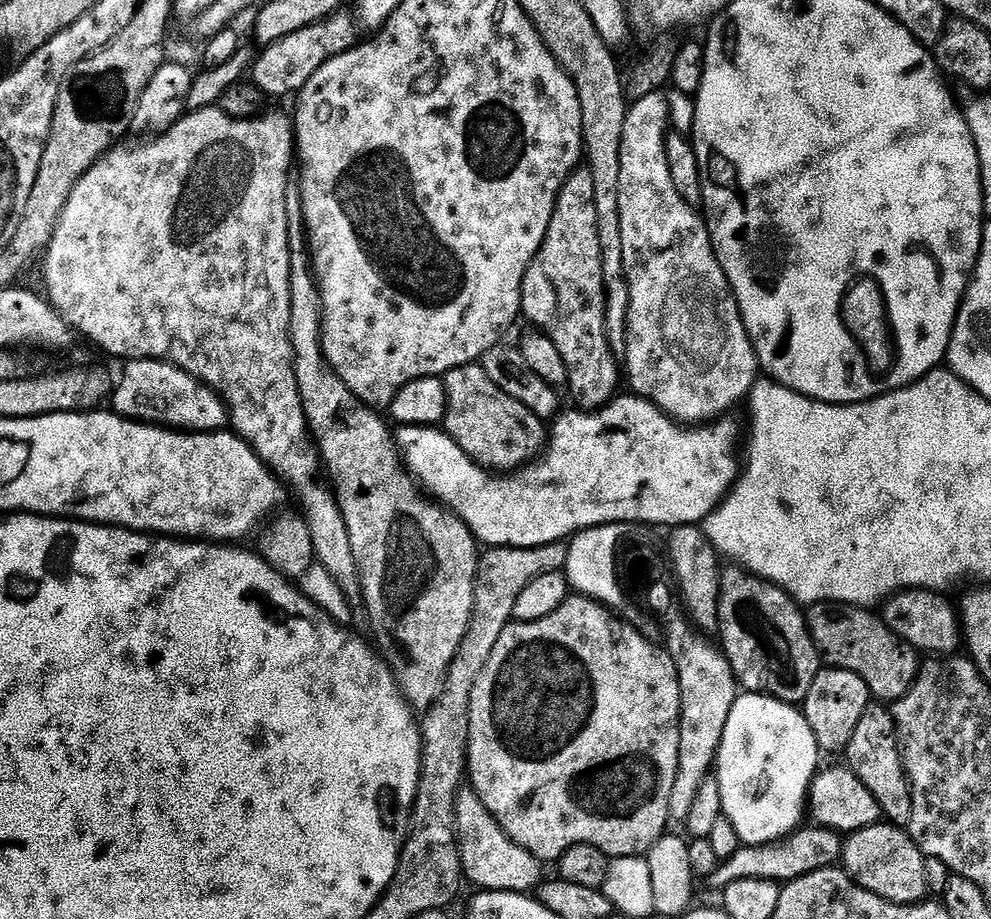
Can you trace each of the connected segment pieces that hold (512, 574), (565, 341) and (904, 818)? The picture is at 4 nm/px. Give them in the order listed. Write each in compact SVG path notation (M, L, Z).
M564 542L533 548L488 548L481 555L480 569L476 572L477 592L474 594L472 621L462 638L462 646L448 669L446 691L442 696L447 707L467 704L474 682L478 674L482 674L482 666L486 666L490 650L494 650L494 642L502 638L502 630L506 630L512 620L514 602L518 602L518 594L522 594L522 590L531 580L538 578L538 574L561 571L566 561L568 544Z
M577 170L561 183L556 194L556 212L552 215L542 246L530 262L520 291L523 319L528 319L533 329L542 331L556 346L566 366L567 389L581 409L595 410L607 404L615 395L618 368L604 330L604 275L602 250L598 242L598 214L594 206L594 180L587 170Z
M869 706L862 714L858 726L846 749L847 767L874 794L881 813L897 826L907 826L912 813L912 790L904 771L904 757L898 743L896 723L892 721L891 711L884 706Z

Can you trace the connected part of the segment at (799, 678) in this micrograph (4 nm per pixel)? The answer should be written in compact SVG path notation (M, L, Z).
M725 567L720 576L718 614L724 612L724 620L740 620L740 616L736 616L736 608L748 608L752 628L760 628L764 644L768 644L768 648L776 648L776 652L780 652L780 660L784 660L784 664L780 664L780 668L788 672L788 684L784 684L784 688L788 688L788 692L792 692L792 688L800 688L800 692L810 694L810 686L814 686L814 678L822 667L822 657L812 641L805 609L790 593L742 567Z

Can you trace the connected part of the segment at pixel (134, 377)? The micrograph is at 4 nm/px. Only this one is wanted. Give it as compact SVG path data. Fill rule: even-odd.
M129 360L110 397L119 416L186 432L219 432L229 427L228 405L219 392L167 360Z

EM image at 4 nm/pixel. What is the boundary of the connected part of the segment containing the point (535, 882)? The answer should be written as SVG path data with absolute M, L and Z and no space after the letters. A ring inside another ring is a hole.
M464 790L456 798L456 842L460 846L460 866L463 875L475 887L490 892L523 892L531 893L539 889L542 883L540 876L541 861L536 859L518 842L514 842L502 830L502 826L486 810L475 792Z

